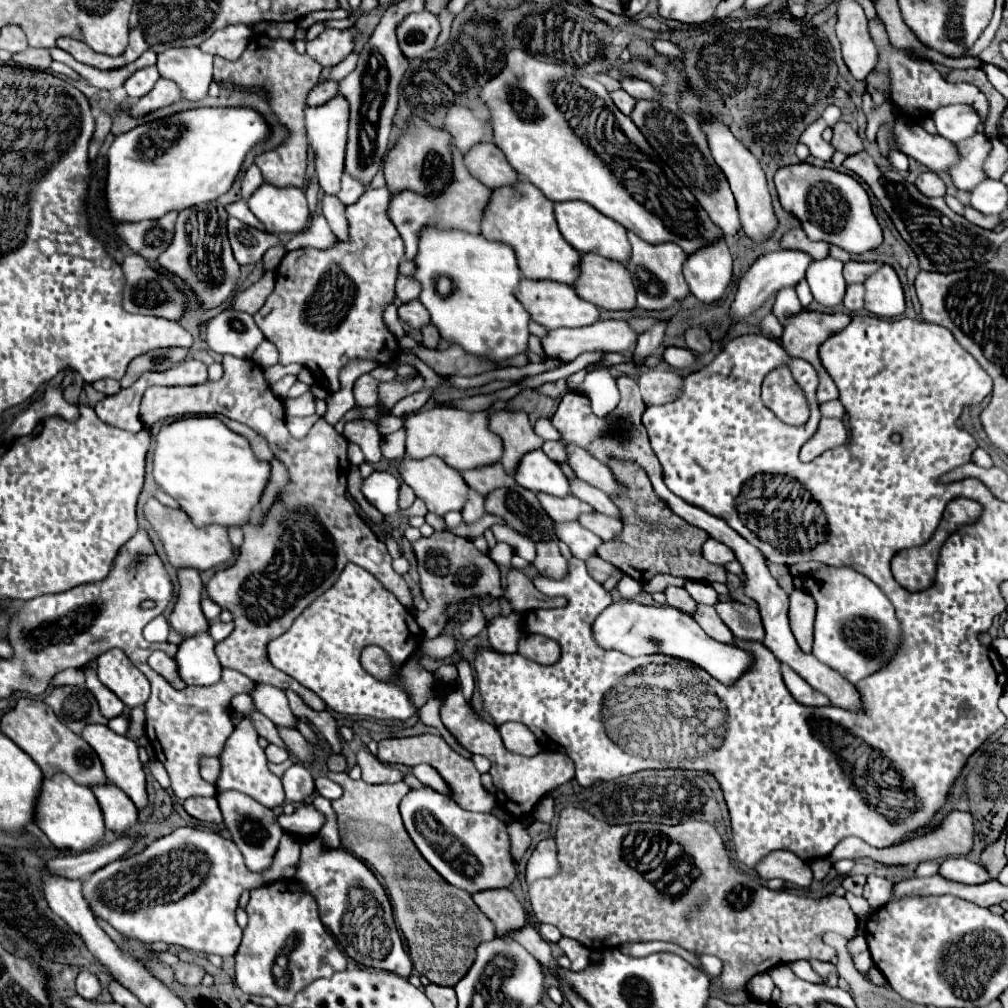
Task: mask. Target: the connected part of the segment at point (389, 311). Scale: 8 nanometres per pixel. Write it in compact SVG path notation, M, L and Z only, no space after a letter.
M389 303L387 307L385 307L385 311L383 311L383 321L385 321L385 325L387 325L387 329L397 337L397 339L401 339L401 337L405 337L405 329L403 329L403 323L399 321L399 317L397 317L397 307L393 305L393 303Z

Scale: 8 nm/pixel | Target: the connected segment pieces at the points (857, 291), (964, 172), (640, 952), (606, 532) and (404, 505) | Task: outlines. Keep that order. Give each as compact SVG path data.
M849 285L843 305L849 311L861 311L863 309L863 295L865 295L865 287L863 285Z
M979 133L979 135L973 135L971 139L957 143L957 147L959 147L959 153L963 153L963 161L959 161L959 165L951 169L951 179L957 189L971 191L981 181L987 179L983 163L991 153L991 141L985 133Z
M661 941L647 943L625 943L621 945L619 949L623 954L632 957L645 957L652 953L661 951L672 952L683 957L683 959L691 963L694 967L697 967L697 969L701 969L701 971L705 973L703 967L701 967L701 964L699 963L699 961L697 961L696 954L691 953L673 943Z
M591 513L591 515L581 515L579 523L593 531L597 537L601 537L603 541L615 539L615 535L619 535L623 531L623 523L619 519L611 519L607 515L599 515L599 513Z
M403 483L403 485L401 485L401 495L399 495L399 507L401 507L401 509L409 509L409 507L413 505L413 501L415 501L413 489L411 489L407 483Z

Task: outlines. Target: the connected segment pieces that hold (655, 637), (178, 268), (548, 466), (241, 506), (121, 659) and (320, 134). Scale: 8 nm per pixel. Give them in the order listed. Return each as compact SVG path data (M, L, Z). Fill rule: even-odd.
M619 599L611 603L593 623L593 637L603 649L615 649L629 657L641 655L669 655L683 661L689 661L703 671L707 671L719 683L731 687L737 683L753 665L753 657L749 651L743 651L737 645L725 645L711 639L695 619L675 607L669 605L641 605L637 601Z
M219 201L201 203L187 207L179 213L175 223L175 237L171 245L159 255L159 265L171 273L183 277L191 289L199 295L203 307L217 307L227 301L229 293L235 289L241 267L233 257L227 239L227 211Z
M541 449L531 451L521 459L515 481L535 493L549 493L555 497L567 497L571 493L571 485L561 467Z
M187 417L177 419L167 427L161 427L157 435L157 447L153 455L153 477L159 487L179 501L181 509L191 517L197 527L221 525L221 527L243 527L251 519L253 507L259 505L261 495L271 477L271 465L259 461L243 435L231 431L217 417Z
M119 648L110 649L98 657L97 675L127 707L139 707L151 695L147 677Z
M337 95L335 99L327 101L319 107L305 109L305 125L307 125L307 137L315 153L315 169L321 183L321 189L327 195L337 195L341 187L341 175L345 169L345 145L347 145L347 101Z

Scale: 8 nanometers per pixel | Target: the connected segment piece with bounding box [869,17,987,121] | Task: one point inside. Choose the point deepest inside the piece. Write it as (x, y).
(917, 90)

